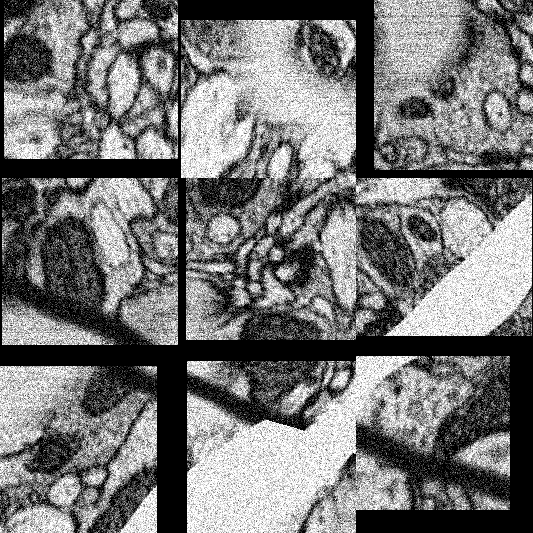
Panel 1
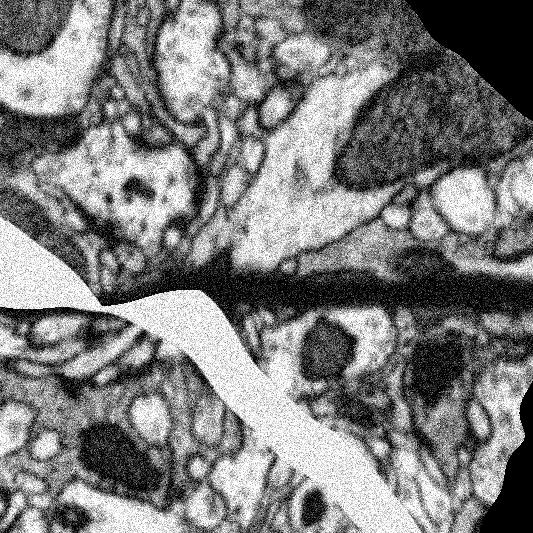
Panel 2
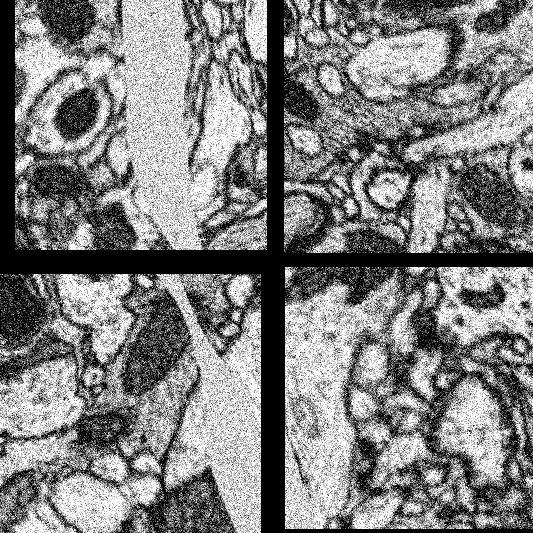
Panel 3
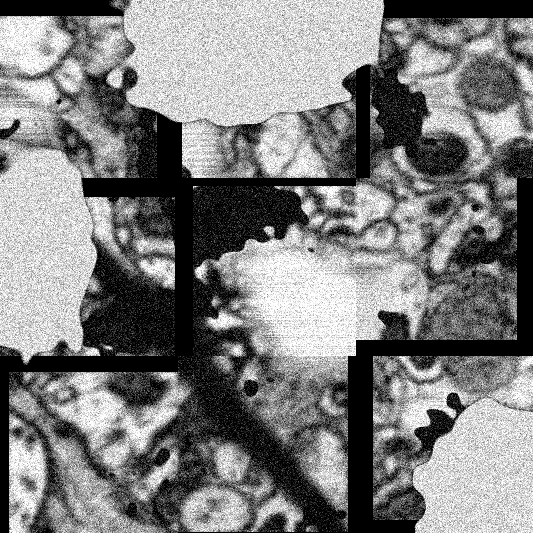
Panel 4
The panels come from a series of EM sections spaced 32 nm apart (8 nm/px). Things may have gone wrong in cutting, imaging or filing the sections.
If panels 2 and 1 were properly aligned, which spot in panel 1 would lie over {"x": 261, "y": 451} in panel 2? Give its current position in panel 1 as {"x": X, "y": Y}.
{"x": 107, "y": 206}

